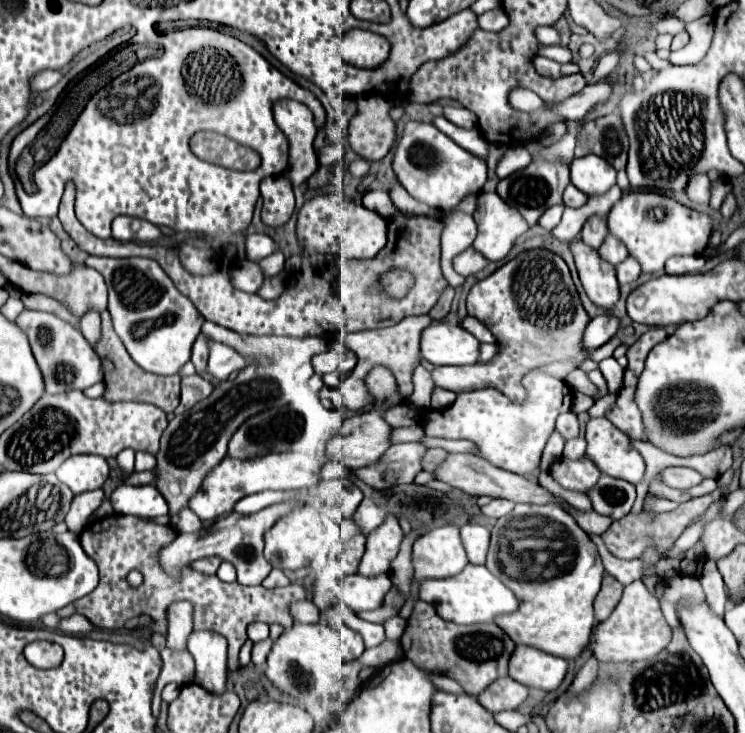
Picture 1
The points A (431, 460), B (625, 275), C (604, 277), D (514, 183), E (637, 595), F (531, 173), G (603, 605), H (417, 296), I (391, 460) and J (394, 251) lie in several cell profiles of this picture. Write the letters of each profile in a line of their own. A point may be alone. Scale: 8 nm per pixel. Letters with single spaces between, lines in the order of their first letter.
A
B
C
D F
E
G
H J
I

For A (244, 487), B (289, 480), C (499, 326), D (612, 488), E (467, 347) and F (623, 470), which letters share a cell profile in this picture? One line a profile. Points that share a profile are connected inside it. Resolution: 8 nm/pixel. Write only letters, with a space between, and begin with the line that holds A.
A B
C
D
E
F

